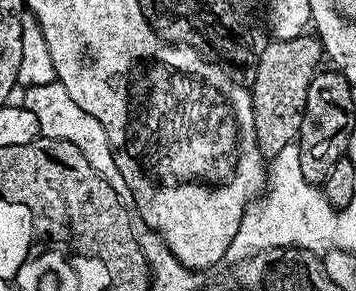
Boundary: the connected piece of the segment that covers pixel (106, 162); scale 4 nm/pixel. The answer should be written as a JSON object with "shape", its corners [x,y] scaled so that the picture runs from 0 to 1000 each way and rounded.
{"shape":[[[166,282],[129,296],[96,296],[76,306],[65,326],[65,368],[81,371],[96,392],[96,405],[107,405],[115,471],[138,481],[183,481],[219,502],[219,515],[230,515],[242,557],[253,557],[258,581],[278,605],[292,608],[295,625],[340,680],[360,674],[354,625],[343,625],[343,598],[331,598],[331,570],[320,570],[320,529],[309,515],[298,447],[287,447],[287,419],[275,419],[275,405],[264,405],[264,392],[242,392],[242,378],[230,378],[230,364],[219,364],[219,351],[208,351],[208,337],[197,337],[197,323],[185,323],[185,296],[174,296]]]}

